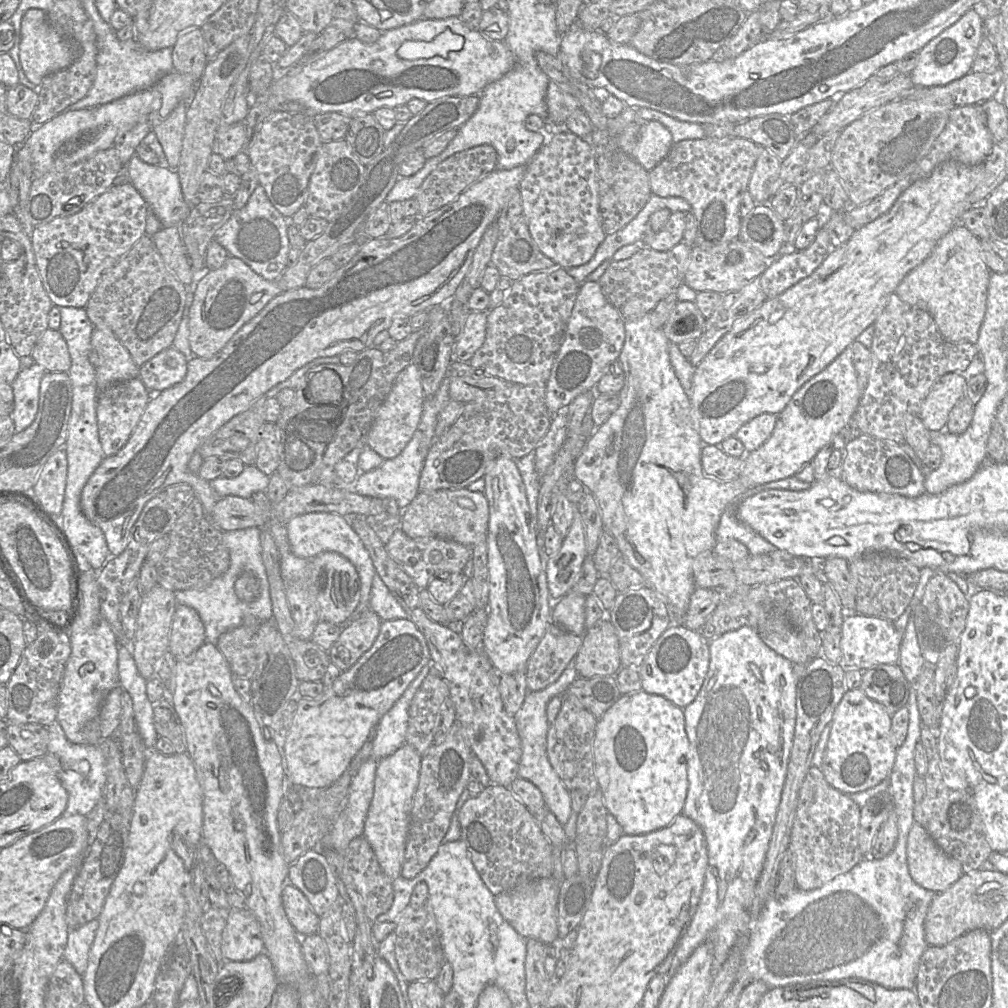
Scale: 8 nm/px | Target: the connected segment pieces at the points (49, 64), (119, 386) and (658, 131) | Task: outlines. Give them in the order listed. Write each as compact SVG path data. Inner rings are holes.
M29 9L23 15L20 30L19 59L26 78L39 86L42 79L53 72L67 68L74 59L74 50L47 21L46 12Z
M140 377L114 382L99 391L96 417L99 440L106 457L116 454L127 443L150 399L151 392Z
M658 121L645 122L632 156L647 170L655 168L673 146L671 132Z

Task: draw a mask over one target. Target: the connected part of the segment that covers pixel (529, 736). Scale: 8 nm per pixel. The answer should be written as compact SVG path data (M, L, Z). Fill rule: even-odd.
M575 657L570 660L559 678L539 691L530 691L525 696L522 706L515 714L515 723L521 740L522 756L518 768L518 777L534 784L542 793L547 808L564 825L567 837L566 845L573 845L576 839L578 813L572 811L570 791L563 785L561 779L551 766L547 756L547 732L550 724L547 721L546 707L548 702L557 695L562 695L578 677L575 669Z

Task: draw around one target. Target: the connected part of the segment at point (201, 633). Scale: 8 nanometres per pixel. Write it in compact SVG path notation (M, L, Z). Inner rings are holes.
M178 604L173 615L168 647L176 661L192 657L205 642L205 628L196 610Z

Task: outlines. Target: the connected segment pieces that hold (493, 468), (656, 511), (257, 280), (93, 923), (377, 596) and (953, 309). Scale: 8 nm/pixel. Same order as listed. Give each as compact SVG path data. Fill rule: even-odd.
M507 456L495 459L484 475L484 494L489 503L487 531L489 602L488 621L483 636L485 653L499 675L525 672L527 661L551 622L551 611L556 601L551 600L545 566L537 547L537 523L531 515L526 488L516 461Z
M650 313L637 320L625 320L625 342L618 358L621 363L625 384L620 395L620 405L618 409L610 416L610 418L599 428L595 430L585 445L582 453L575 462L573 477L582 482L586 488L597 499L601 510L604 530L608 531L616 541L620 555L637 571L639 571L645 579L646 585L649 585L656 591L667 603L673 617L680 619L687 611L691 594L697 588L692 572L692 564L697 555L705 551L713 551L717 544L716 529L719 525L721 515L731 502L744 493L746 487L740 478L722 482L708 477L702 468L701 451L705 444L695 426L695 418L692 415L692 405L689 396L682 387L675 370L670 361L669 354L670 341L666 336L663 328L655 328L650 320Z
M229 256L221 268L207 271L194 285L194 300L189 313L189 343L193 356L202 359L213 357L237 331L282 292L277 280L271 282L263 279L234 256ZM258 292L263 295L257 303L252 304L250 299Z
M97 918L87 922L78 929L70 931L68 935L63 959L68 961L82 977L88 966L89 953L98 927L99 920Z
M375 573L372 581L369 608L383 621L409 619L408 613L403 609L377 573Z
M959 223L938 241L919 266L903 278L895 293L909 305L929 312L947 341L976 345L986 311L990 274L981 255L980 240Z

